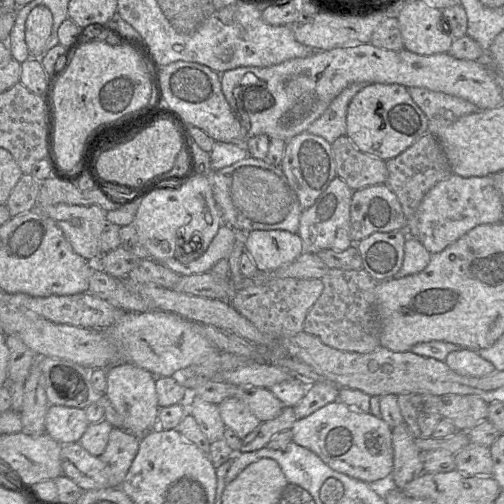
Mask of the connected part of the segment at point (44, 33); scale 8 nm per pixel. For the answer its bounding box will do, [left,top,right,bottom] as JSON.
[25,5,53,58]

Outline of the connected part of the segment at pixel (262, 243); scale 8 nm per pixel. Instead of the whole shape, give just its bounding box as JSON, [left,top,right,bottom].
[245,230,304,271]

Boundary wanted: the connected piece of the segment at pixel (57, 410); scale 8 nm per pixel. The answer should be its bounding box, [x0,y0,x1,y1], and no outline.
[45,405,89,445]

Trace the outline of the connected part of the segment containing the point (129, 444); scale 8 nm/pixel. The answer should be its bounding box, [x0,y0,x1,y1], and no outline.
[100,428,140,487]

